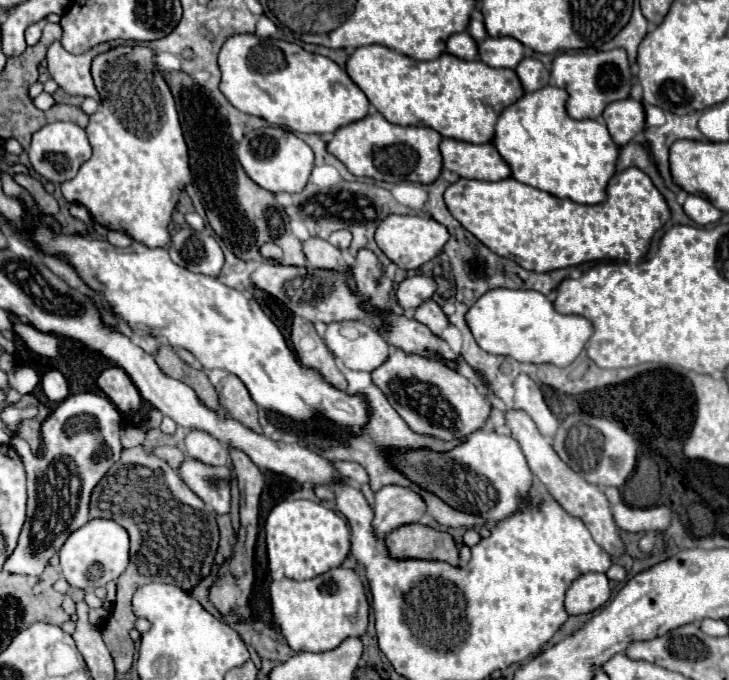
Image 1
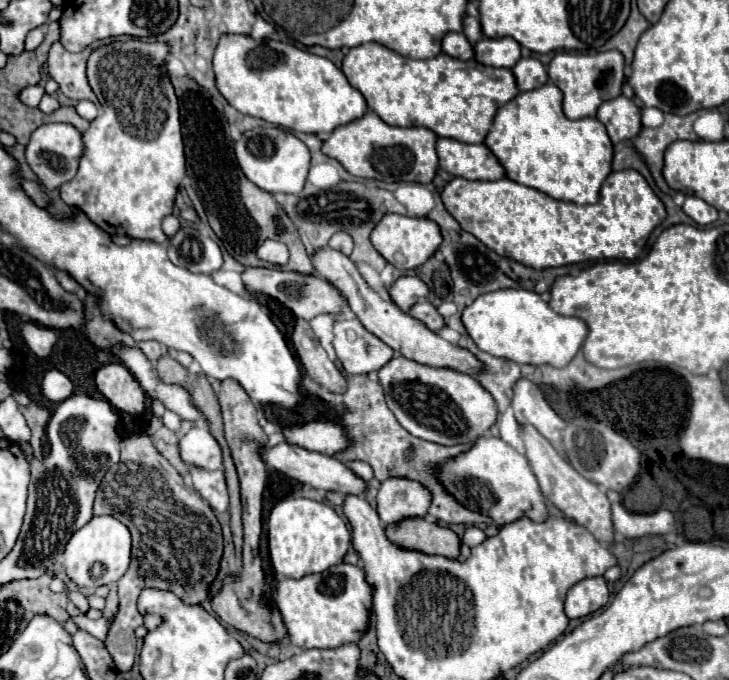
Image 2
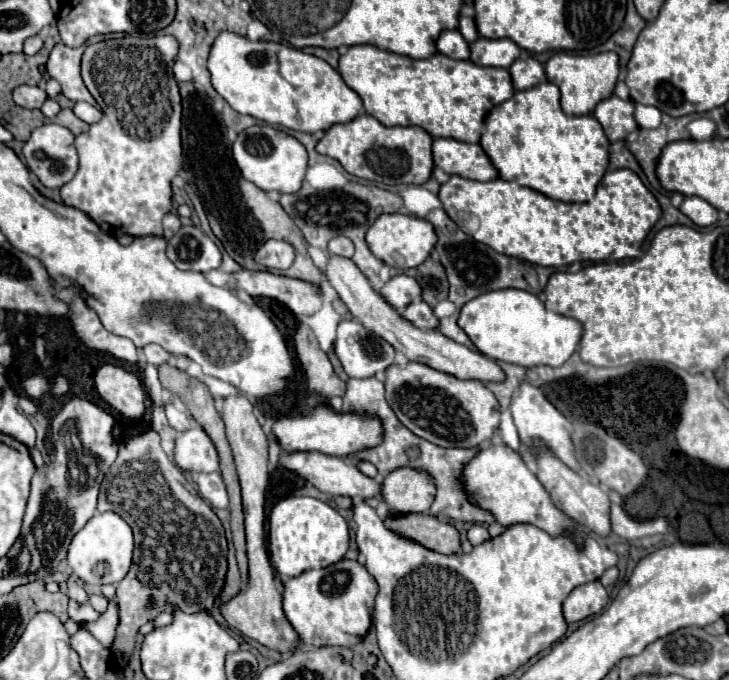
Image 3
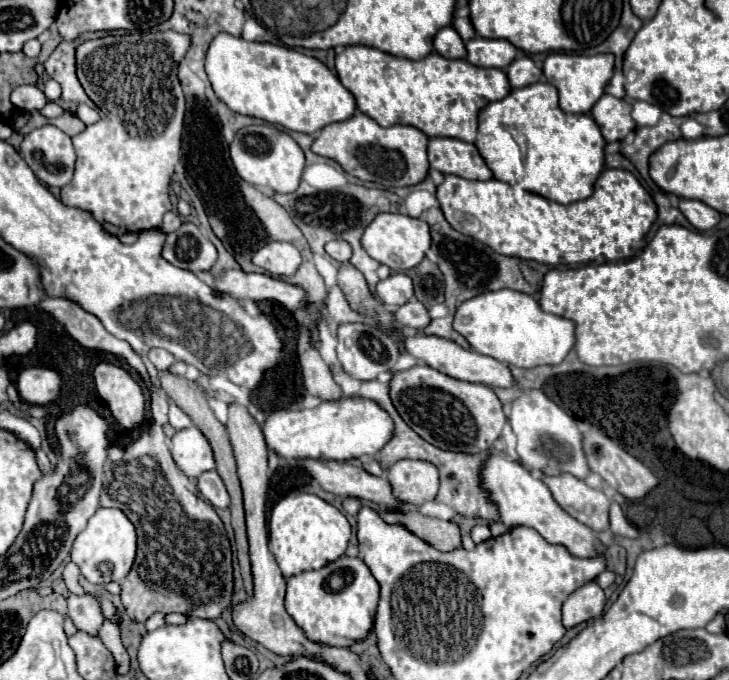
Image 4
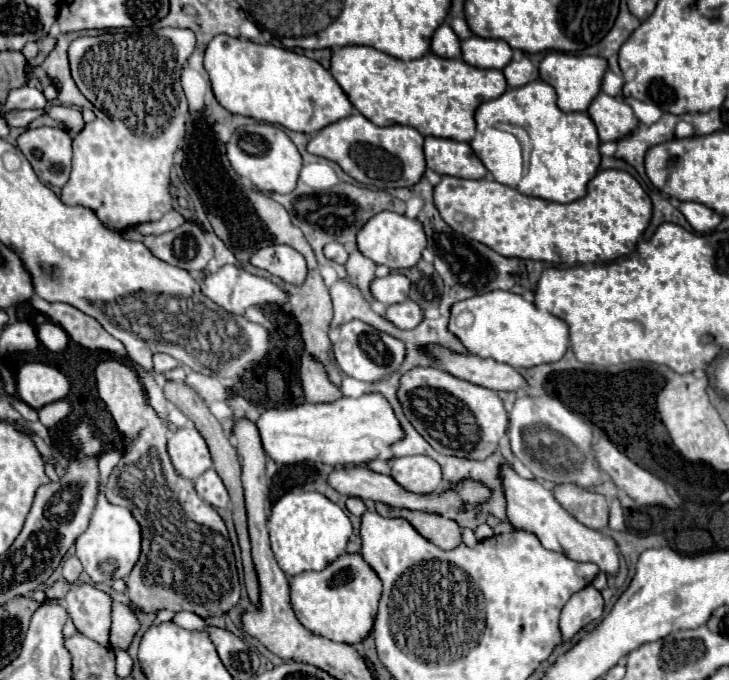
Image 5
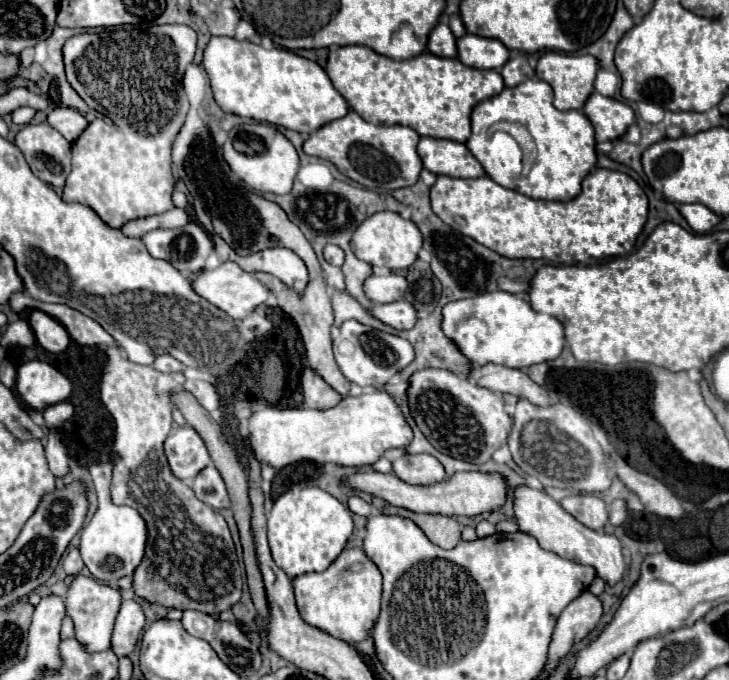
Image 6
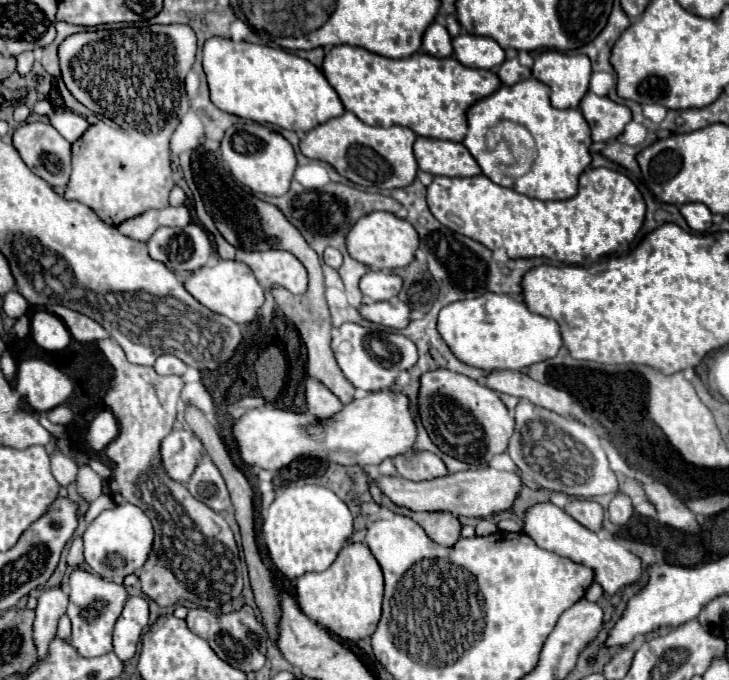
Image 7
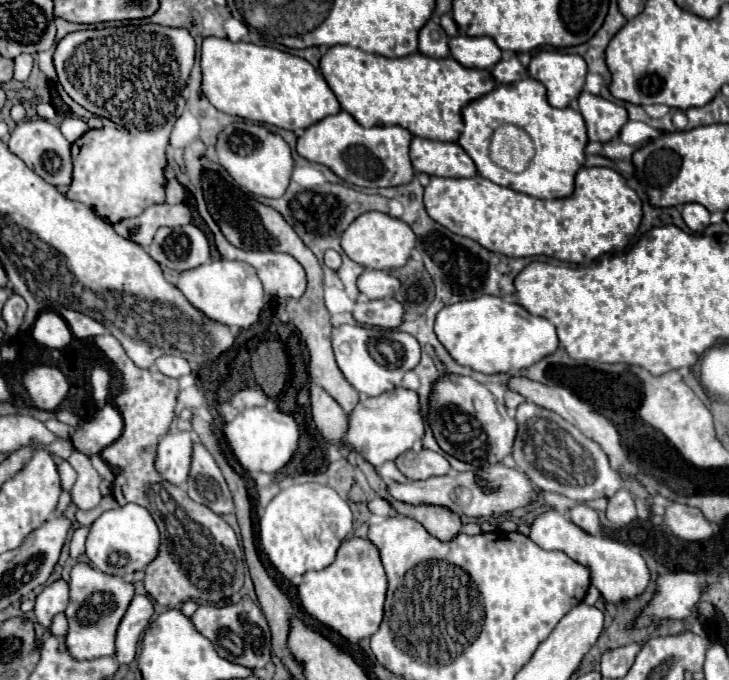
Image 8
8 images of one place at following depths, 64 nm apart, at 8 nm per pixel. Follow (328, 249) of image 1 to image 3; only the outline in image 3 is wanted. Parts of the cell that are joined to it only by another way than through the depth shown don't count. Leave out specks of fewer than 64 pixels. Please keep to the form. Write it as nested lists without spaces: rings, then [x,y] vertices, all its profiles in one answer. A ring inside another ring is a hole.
[[[328,256],[328,264],[326,264],[326,270],[324,270],[324,276],[326,280],[330,282],[330,286],[338,292],[338,296],[342,298],[342,302],[348,306],[350,314],[364,326],[368,328],[370,332],[378,334],[380,338],[384,338],[388,344],[394,346],[394,350],[402,352],[408,360],[414,360],[414,362],[420,362],[420,364],[426,364],[434,370],[440,370],[440,372],[446,372],[446,374],[452,374],[456,378],[464,378],[464,380],[482,380],[482,382],[488,382],[488,380],[504,380],[504,372],[498,368],[498,364],[490,358],[484,358],[480,352],[474,352],[474,350],[468,350],[466,346],[454,342],[452,338],[444,336],[444,334],[438,334],[436,330],[420,330],[416,328],[410,320],[404,320],[402,314],[398,310],[394,310],[370,284],[368,280],[364,278],[364,274],[358,270],[358,266],[350,260],[350,258],[344,258],[344,256]]]

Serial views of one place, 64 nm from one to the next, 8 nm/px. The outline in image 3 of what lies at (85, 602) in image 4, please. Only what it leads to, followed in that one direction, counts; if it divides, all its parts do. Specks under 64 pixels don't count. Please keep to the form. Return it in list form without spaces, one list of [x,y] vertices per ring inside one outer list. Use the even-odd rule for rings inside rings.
[[[70,600],[70,604],[68,604],[68,616],[72,620],[76,620],[78,624],[82,624],[86,620],[96,620],[100,614],[96,614],[90,604],[78,604],[78,602]]]

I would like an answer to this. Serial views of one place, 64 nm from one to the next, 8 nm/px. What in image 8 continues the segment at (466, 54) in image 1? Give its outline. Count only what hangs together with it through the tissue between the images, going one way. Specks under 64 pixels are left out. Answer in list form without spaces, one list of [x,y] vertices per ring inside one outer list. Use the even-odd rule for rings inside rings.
[[[428,22],[422,30],[420,30],[420,44],[418,44],[420,52],[432,58],[444,58],[450,54],[448,50],[448,34],[442,30],[440,24]]]

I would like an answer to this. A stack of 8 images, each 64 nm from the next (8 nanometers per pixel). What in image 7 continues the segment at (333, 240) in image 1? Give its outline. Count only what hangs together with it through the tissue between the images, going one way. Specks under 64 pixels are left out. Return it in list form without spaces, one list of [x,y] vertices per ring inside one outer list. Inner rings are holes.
[[[326,248],[324,250],[324,262],[332,268],[340,268],[342,266],[342,254],[336,248]]]

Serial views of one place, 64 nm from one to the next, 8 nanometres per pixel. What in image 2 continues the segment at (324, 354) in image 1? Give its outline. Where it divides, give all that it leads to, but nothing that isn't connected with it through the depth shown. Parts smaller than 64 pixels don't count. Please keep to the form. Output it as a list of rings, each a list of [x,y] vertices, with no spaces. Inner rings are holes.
[[[296,320],[294,332],[292,332],[292,344],[306,374],[316,384],[326,386],[334,394],[346,392],[346,378],[336,368],[336,364],[328,358],[326,350],[320,346],[320,340],[314,336],[306,320]]]

